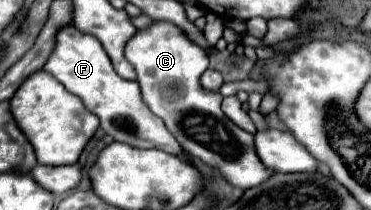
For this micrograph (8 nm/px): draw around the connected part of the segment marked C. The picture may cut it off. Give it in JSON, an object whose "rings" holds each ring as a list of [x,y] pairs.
{"rings":[[[154,20],[148,28],[136,30],[136,34],[126,42],[124,56],[136,70],[136,82],[140,84],[146,106],[164,120],[170,134],[188,154],[198,156],[210,168],[220,172],[232,186],[242,190],[254,188],[270,178],[272,172],[262,166],[256,156],[254,136],[234,126],[234,122],[222,114],[222,96],[218,92],[208,92],[200,86],[200,76],[208,68],[208,54],[178,26]]]}

